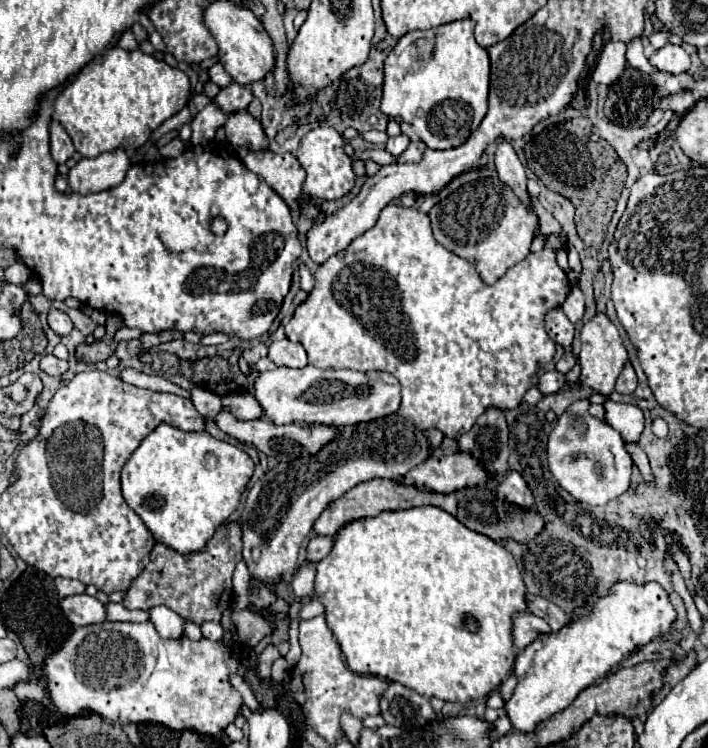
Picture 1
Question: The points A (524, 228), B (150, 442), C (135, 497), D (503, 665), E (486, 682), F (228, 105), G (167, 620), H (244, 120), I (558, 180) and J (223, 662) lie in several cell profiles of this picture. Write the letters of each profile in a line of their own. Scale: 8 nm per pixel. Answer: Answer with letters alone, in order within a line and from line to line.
A
B C
D E
F
G
H
I
J

